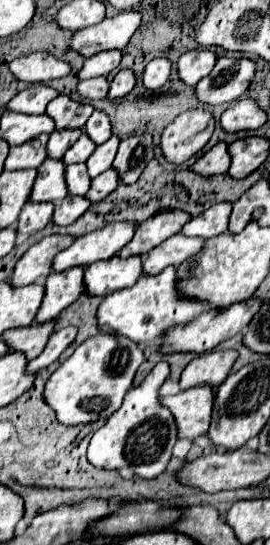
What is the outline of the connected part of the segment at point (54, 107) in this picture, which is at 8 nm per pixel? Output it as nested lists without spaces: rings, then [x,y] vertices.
[[[57,95],[47,105],[47,115],[55,119],[55,129],[79,129],[85,127],[87,119],[95,109],[91,105],[83,105],[73,101],[69,95]]]

